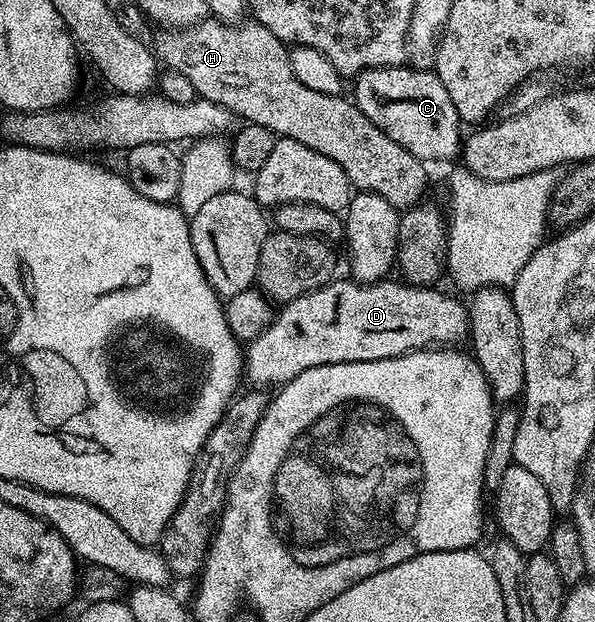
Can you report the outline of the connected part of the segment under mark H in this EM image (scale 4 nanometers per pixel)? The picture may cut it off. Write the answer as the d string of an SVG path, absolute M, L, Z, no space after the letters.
M219 20L197 22L183 32L165 33L168 35L164 42L154 46L154 50L167 69L182 72L186 80L194 84L199 97L226 108L245 123L270 128L281 138L293 138L298 140L298 144L306 144L306 148L314 148L314 152L322 156L330 156L330 160L334 160L334 164L346 172L348 182L357 191L382 196L382 200L400 212L417 205L425 197L424 189L428 186L425 163L406 152L402 144L390 140L382 128L366 120L355 101L348 99L347 102L340 94L323 94L314 92L314 88L306 88L306 84L296 79L292 65L288 63L290 50L285 42L274 36L274 32L270 32L270 28L261 22L248 21L243 24L225 24Z

